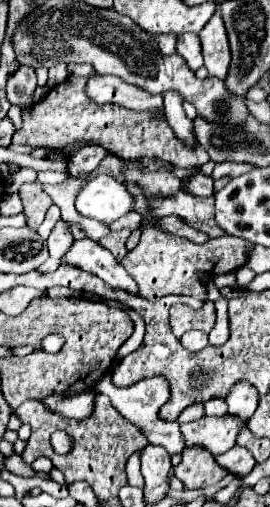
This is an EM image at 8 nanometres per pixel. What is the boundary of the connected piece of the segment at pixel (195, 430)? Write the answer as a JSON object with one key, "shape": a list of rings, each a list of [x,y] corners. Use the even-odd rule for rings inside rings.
{"shape":[[[227,414],[223,417],[203,416],[200,420],[182,424],[180,431],[187,447],[201,446],[217,456],[235,446],[241,426],[245,426],[243,420]]]}

